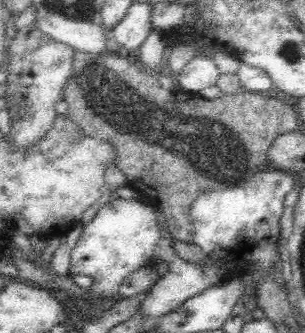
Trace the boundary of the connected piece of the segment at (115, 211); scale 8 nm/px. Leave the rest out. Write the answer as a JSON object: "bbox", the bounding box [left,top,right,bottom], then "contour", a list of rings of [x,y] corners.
{"bbox":[69,199,162,300],"contour":[[[136,199],[112,200],[93,217],[72,248],[69,272],[72,276],[82,274],[92,277],[89,293],[100,300],[110,300],[119,294],[120,285],[126,278],[139,268],[155,263],[153,256],[162,234],[156,223],[155,210],[147,201],[141,204]]]}

